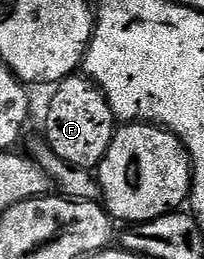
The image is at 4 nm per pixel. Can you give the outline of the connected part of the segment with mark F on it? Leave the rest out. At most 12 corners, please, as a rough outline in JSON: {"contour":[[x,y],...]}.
{"contour":[[59,82],[45,142],[66,164],[96,169],[117,121],[95,82]]}

